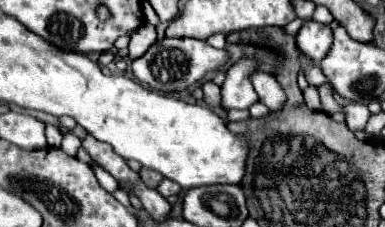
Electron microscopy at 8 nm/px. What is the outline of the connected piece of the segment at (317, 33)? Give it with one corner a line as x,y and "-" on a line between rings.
312,19
306,21
296,35
296,43
298,43
298,49
302,51
302,55
306,55
308,59
312,59
316,63
322,61
322,57
326,57
328,49
332,47
332,41
334,41
332,29
324,23
318,23

